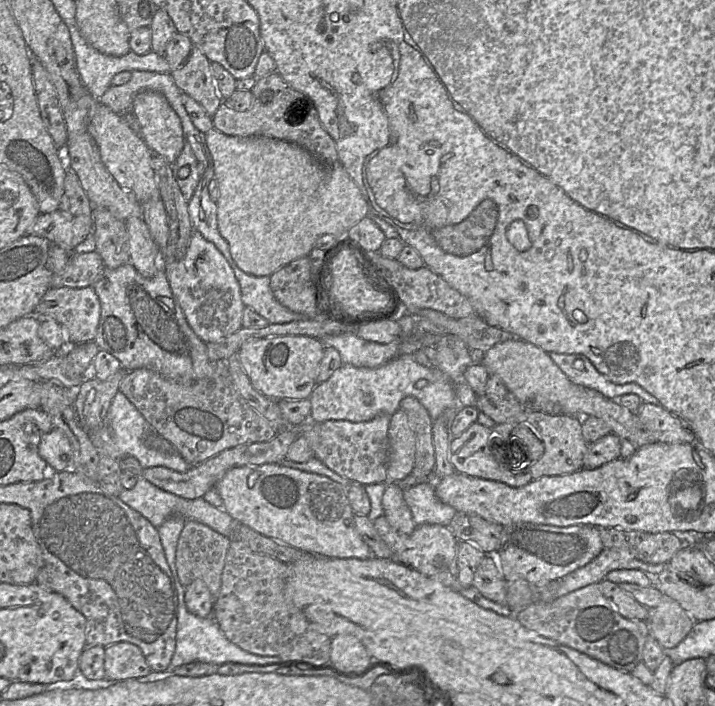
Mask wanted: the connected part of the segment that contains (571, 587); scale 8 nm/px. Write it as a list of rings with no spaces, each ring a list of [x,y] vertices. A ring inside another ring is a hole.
[[[603,548],[592,561],[555,581],[557,583],[553,587],[553,598],[559,598],[590,584],[600,583],[615,569],[639,569],[653,577],[665,568],[667,564],[640,561],[626,550]]]

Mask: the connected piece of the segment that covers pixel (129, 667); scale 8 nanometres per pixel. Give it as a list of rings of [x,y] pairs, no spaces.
[[[126,641],[105,647],[104,668],[108,680],[140,678],[152,672],[142,650]]]

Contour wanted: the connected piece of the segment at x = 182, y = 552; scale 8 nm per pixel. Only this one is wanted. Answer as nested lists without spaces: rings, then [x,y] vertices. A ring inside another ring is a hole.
[[[185,520],[183,529],[178,539],[177,549],[176,549],[176,568],[180,583],[184,587],[186,587],[195,580],[202,580],[208,587],[209,592],[213,597],[213,605],[214,605],[214,600],[218,596],[221,588],[222,571],[224,568],[225,558],[230,541],[231,538],[227,538],[219,534],[218,532],[212,530],[208,526],[193,520]]]

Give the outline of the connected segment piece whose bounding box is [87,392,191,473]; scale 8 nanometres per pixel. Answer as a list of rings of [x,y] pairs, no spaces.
[[[118,392],[111,401],[102,426],[94,432],[88,432],[87,434],[99,456],[106,455],[115,460],[125,456],[131,456],[138,461],[143,469],[164,467],[179,473],[189,471],[191,466],[178,453],[166,454],[149,448],[145,444],[145,438],[151,431],[153,429],[146,422],[143,415],[123,393]]]

